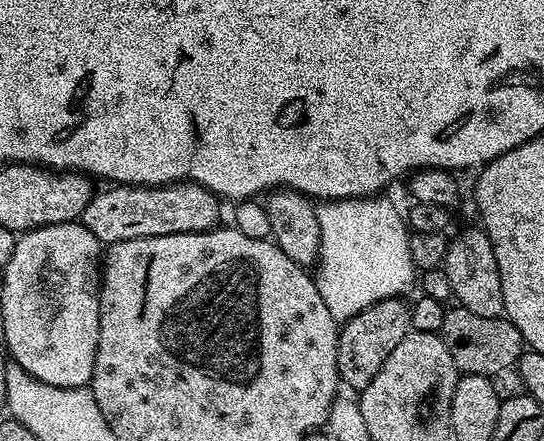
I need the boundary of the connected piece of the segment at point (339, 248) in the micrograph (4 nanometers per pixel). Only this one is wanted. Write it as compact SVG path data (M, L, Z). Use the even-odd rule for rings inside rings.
M366 196L363 199L329 199L323 200L317 206L317 220L320 222L320 235L321 235L321 249L319 251L319 258L316 264L316 270L314 273L315 283L317 288L320 289L320 297L324 300L324 305L327 306L328 311L332 314L332 317L339 323L346 322L347 319L351 319L356 313L362 312L364 309L371 307L374 303L379 303L382 300L399 298L409 289L410 285L415 284L416 281L416 268L412 261L412 251L410 243L410 230L405 220L403 212L388 199L387 196Z

